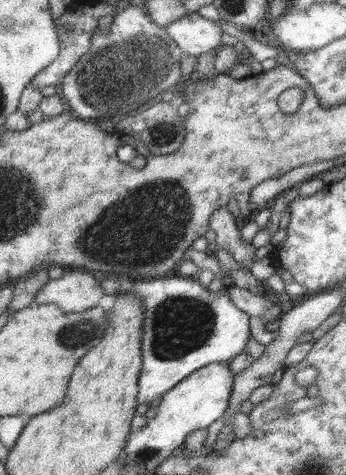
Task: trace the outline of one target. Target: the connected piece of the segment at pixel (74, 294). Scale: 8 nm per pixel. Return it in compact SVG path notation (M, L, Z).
M65 269L57 279L50 279L35 294L33 305L55 304L65 313L81 313L97 306L103 288L97 277L79 269Z

